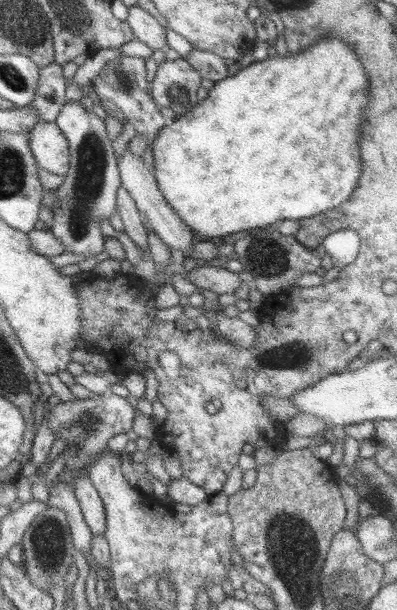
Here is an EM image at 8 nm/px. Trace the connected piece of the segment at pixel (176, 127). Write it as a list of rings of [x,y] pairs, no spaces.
[[[320,39],[296,54],[286,53],[284,56],[267,57],[259,62],[253,62],[240,69],[231,76],[218,80],[208,90],[207,97],[200,100],[190,111],[176,115],[172,121],[160,127],[150,142],[150,160],[154,178],[162,198],[174,210],[182,222],[190,228],[196,239],[206,240],[211,237],[222,237],[238,231],[248,232],[251,229],[276,226],[283,219],[290,221],[301,220],[344,203],[352,189],[356,188],[360,173],[358,159],[358,137],[360,137],[360,123],[362,123],[362,109],[368,97],[368,80],[362,62],[354,54],[349,45],[340,39]]]

